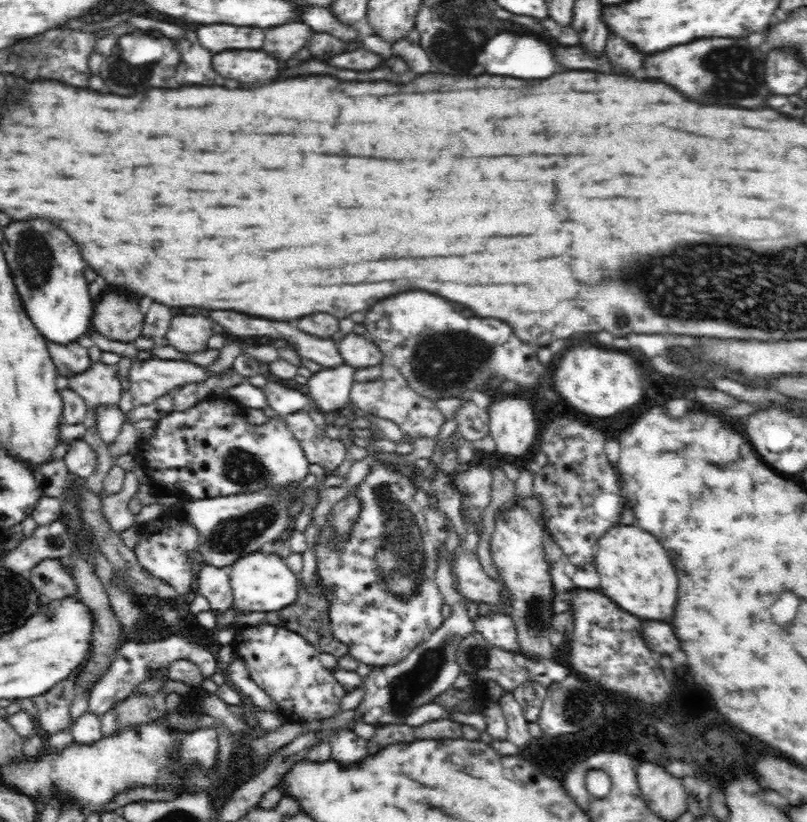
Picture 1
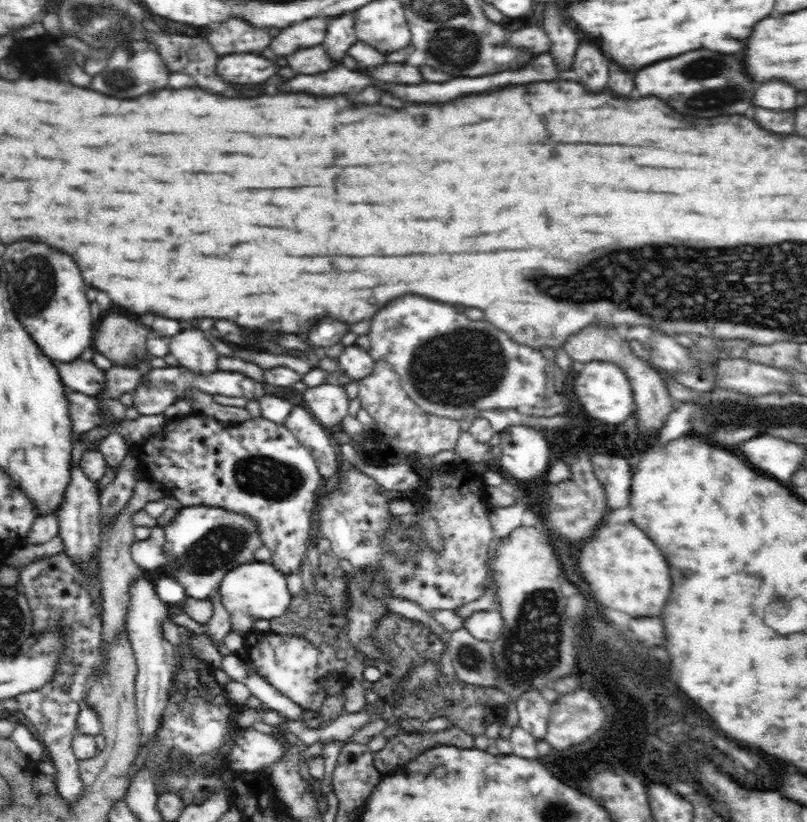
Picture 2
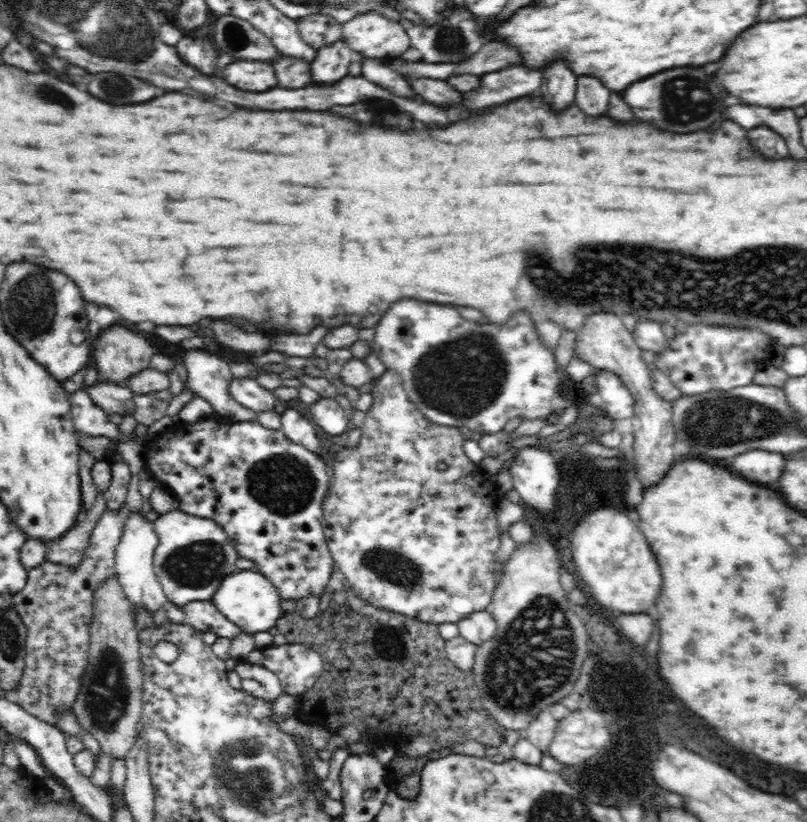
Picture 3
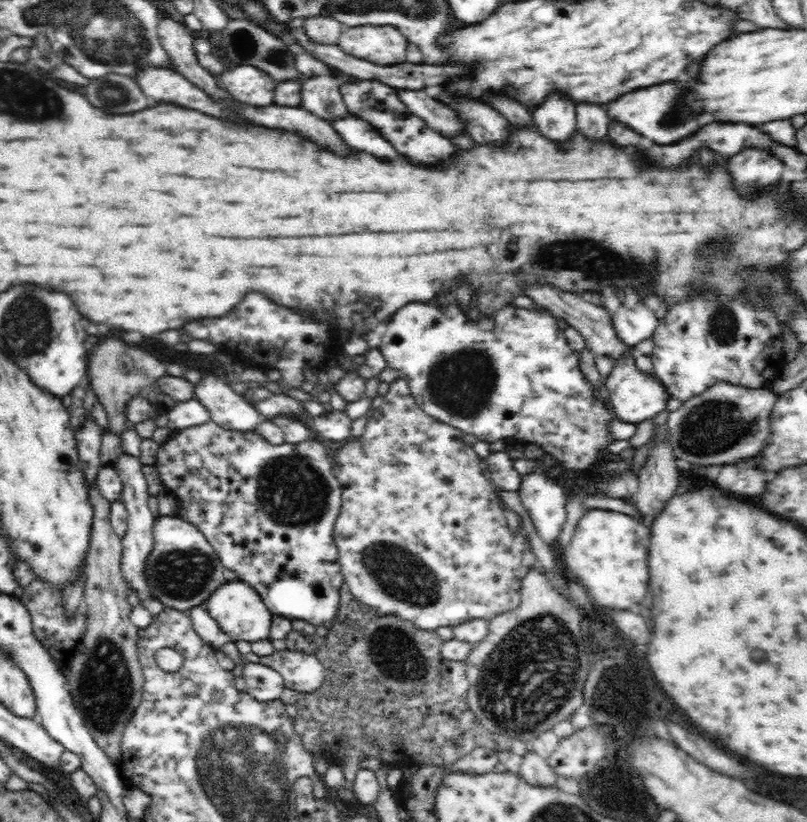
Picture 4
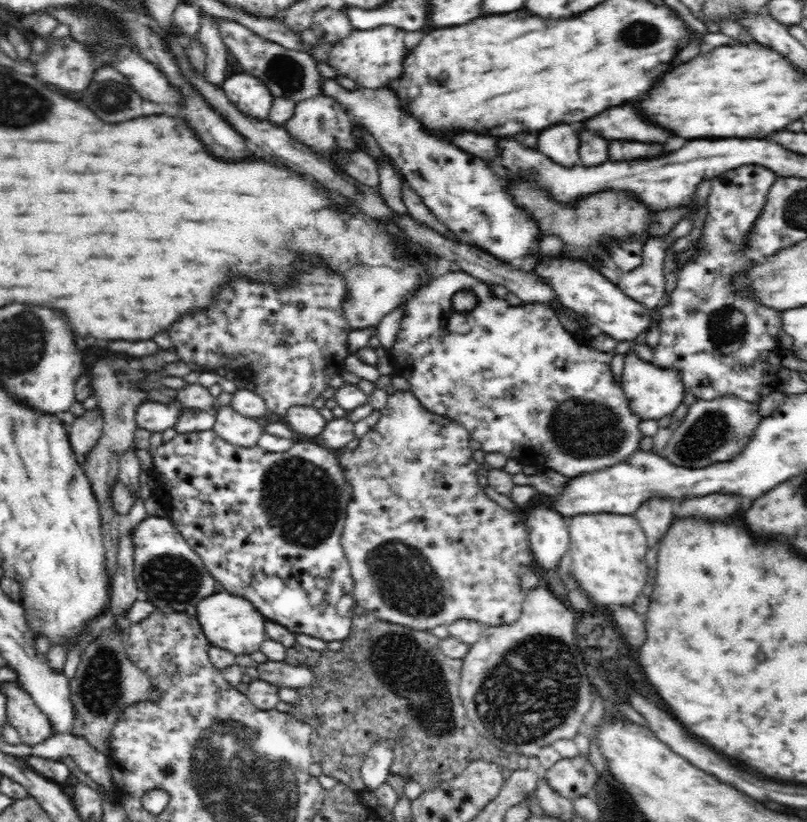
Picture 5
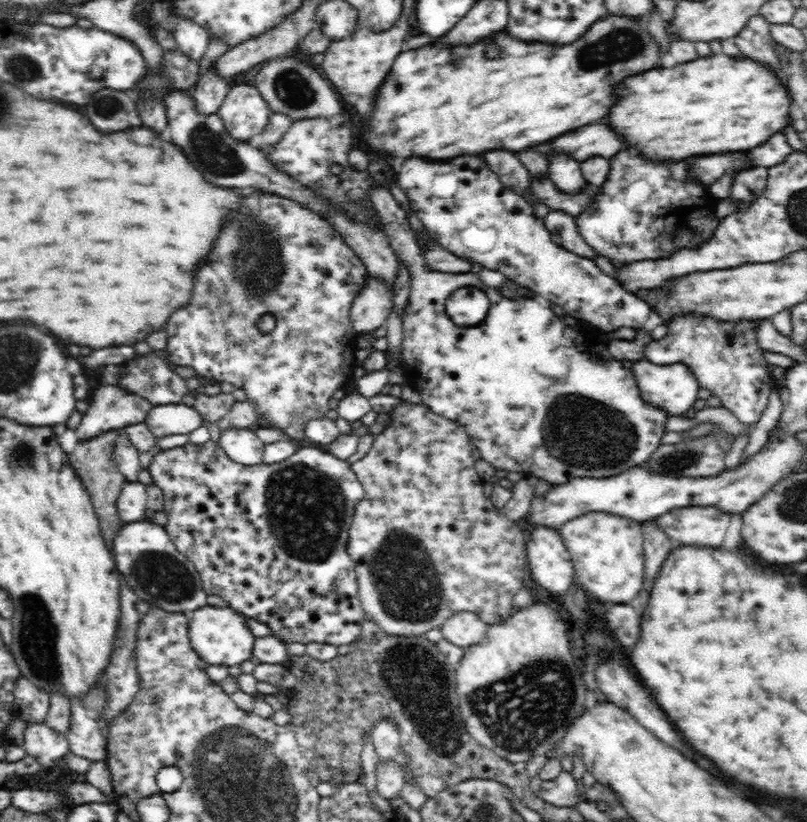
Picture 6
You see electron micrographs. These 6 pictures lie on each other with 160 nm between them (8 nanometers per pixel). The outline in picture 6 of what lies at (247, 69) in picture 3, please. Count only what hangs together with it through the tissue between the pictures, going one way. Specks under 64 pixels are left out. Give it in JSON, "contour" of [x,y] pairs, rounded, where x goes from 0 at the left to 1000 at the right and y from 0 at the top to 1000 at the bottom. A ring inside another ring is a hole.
{"contour":[[[297,102],[286,107],[269,136],[283,164],[297,174],[307,174],[332,151],[335,133],[315,105]]]}

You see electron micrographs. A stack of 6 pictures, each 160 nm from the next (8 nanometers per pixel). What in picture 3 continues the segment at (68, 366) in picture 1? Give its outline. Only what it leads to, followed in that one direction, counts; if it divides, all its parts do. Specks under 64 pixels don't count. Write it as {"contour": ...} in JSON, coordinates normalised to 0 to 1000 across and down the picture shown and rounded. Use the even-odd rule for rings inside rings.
{"contour":[[[123,464],[114,471],[103,471],[112,484],[134,505],[149,504],[151,507],[165,506],[169,479],[157,470],[149,470],[138,464]]]}

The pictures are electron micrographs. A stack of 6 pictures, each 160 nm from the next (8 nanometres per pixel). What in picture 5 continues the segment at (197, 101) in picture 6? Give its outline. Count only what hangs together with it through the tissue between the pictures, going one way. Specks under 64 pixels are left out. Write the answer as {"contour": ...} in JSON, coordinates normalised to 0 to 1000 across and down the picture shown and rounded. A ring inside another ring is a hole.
{"contour":[[[250,22],[245,47],[250,52],[257,71],[250,88],[252,95],[259,101],[259,105],[276,107],[279,97],[283,97],[280,90],[283,61],[273,47],[268,28],[259,22]]]}

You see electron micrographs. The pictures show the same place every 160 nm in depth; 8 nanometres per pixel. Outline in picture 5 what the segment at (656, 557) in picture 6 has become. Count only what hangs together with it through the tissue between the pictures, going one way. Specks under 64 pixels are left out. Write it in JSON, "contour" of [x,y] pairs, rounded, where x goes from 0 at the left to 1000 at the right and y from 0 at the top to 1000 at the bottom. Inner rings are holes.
{"contour":[[[805,608],[784,625],[791,631],[803,657],[802,664],[808,668],[815,667],[817,659],[831,641],[836,618],[838,612],[829,611],[829,608]]]}

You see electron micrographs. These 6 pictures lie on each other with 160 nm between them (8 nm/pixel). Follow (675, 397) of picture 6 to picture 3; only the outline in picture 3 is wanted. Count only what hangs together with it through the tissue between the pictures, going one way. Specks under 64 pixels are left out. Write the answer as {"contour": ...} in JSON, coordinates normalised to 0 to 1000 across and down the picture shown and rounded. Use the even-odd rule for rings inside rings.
{"contour":[[[745,450],[737,464],[748,490],[747,499],[757,509],[768,511],[770,509],[782,510],[786,506],[787,482],[763,454]]]}

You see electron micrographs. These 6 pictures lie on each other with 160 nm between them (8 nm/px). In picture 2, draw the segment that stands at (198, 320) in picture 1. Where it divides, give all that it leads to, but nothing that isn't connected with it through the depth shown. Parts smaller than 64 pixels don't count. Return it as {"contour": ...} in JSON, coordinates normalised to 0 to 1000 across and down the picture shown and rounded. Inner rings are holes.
{"contour":[[[228,401],[212,409],[211,428],[226,446],[243,456],[273,451],[269,440],[274,431],[265,426],[248,401]]]}

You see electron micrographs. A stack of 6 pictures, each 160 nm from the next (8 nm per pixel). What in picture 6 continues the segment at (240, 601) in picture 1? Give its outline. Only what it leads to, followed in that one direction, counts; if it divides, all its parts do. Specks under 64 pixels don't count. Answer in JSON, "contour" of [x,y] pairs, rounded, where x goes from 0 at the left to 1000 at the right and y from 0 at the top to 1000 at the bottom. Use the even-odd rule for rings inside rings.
{"contour":[[[255,735],[250,740],[234,745],[233,776],[235,783],[255,810],[297,809],[302,803],[312,800],[312,783],[316,783],[315,773],[310,770],[310,765],[302,757],[305,757],[305,751],[280,735],[268,738]]]}

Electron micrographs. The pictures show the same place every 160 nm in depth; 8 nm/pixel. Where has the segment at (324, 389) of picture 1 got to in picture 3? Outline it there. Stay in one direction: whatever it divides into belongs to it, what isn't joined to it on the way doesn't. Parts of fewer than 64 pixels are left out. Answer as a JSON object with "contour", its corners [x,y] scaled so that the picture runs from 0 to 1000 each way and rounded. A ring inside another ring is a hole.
{"contour":[[[399,484],[387,490],[383,498],[383,509],[392,513],[404,530],[420,530],[432,523],[429,499],[421,495],[415,484]]]}

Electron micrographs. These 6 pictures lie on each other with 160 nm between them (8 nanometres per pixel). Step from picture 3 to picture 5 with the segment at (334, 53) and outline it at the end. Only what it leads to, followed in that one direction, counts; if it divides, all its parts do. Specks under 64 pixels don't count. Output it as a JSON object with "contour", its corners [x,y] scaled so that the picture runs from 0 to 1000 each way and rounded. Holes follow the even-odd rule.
{"contour":[[[401,114],[392,117],[390,120],[372,123],[366,129],[362,144],[354,148],[353,157],[359,163],[359,168],[372,170],[372,175],[379,175],[389,180],[394,187],[399,187],[401,192],[411,195],[414,182],[421,185],[421,180],[441,180],[436,165],[436,158],[440,156],[436,156],[431,139],[421,125]]]}

